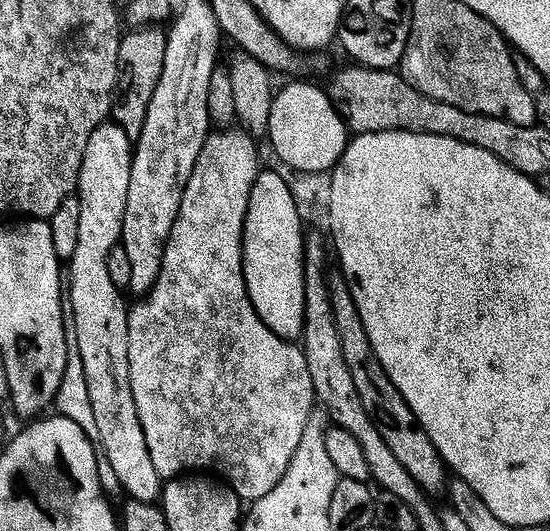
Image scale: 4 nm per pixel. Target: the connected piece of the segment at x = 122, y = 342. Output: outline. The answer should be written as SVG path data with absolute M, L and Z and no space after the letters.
M104 121L89 133L89 142L85 144L85 157L81 157L81 173L79 174L79 186L77 194L79 204L81 205L81 214L79 216L77 245L73 249L73 257L65 267L65 299L69 304L69 327L73 332L73 347L79 350L78 366L85 373L85 390L89 393L89 405L93 405L93 421L97 425L98 446L105 449L105 457L109 457L109 465L113 473L117 473L117 481L120 488L130 498L141 501L142 503L155 503L161 495L161 480L157 469L153 469L153 457L149 457L149 445L145 445L145 429L141 429L141 421L137 417L137 405L133 401L133 389L129 385L129 321L127 313L129 310L128 300L123 300L124 292L117 285L113 285L112 278L109 277L109 249L113 249L119 243L121 237L121 221L125 217L125 197L129 194L129 175L133 140L127 136L125 129L121 129L113 121Z

